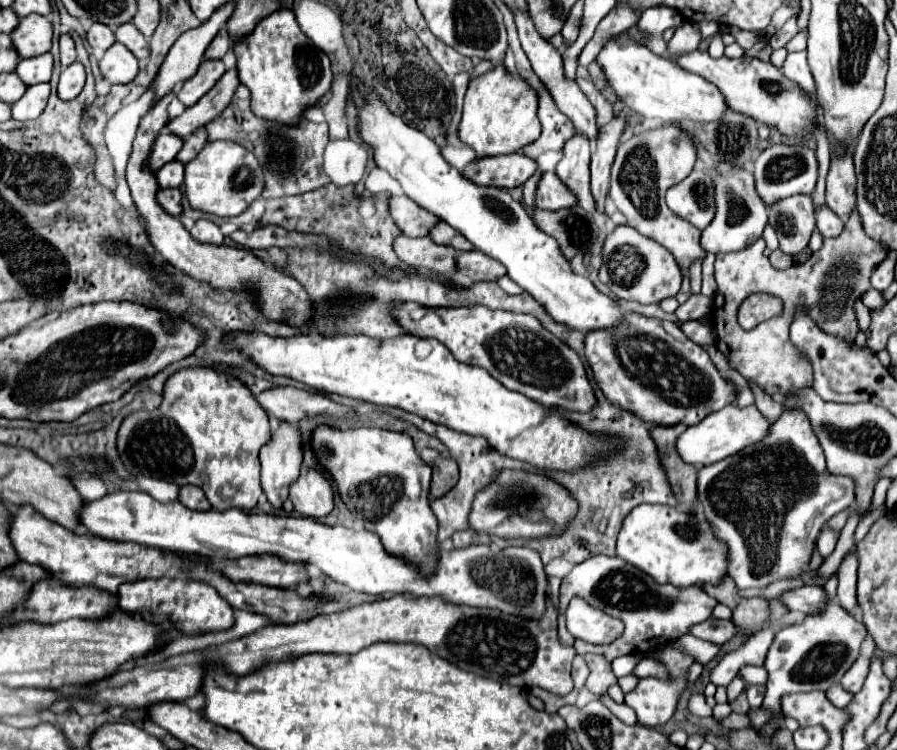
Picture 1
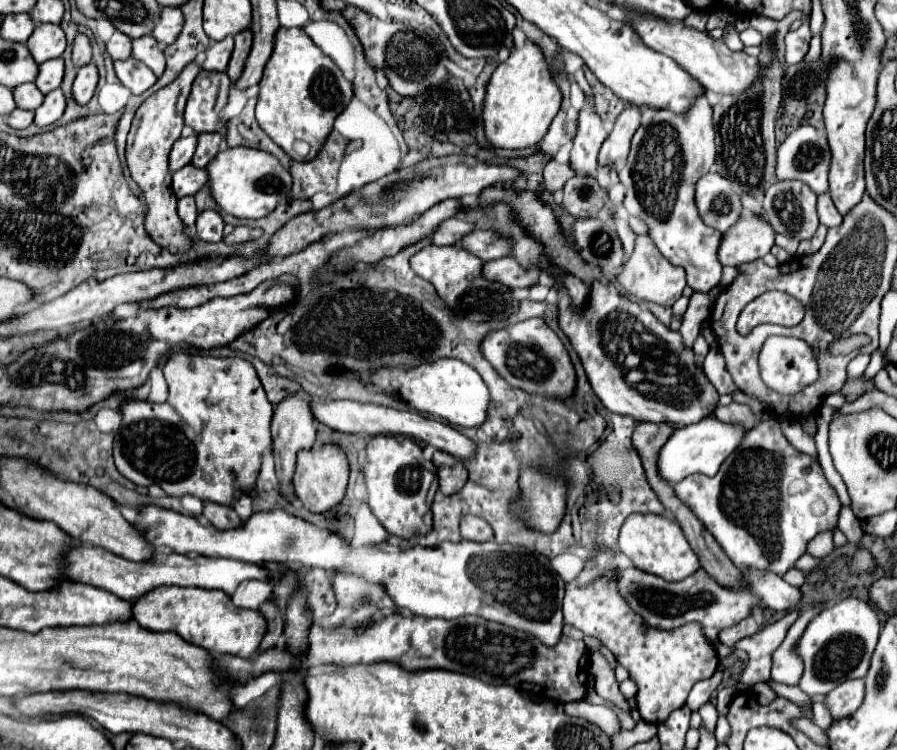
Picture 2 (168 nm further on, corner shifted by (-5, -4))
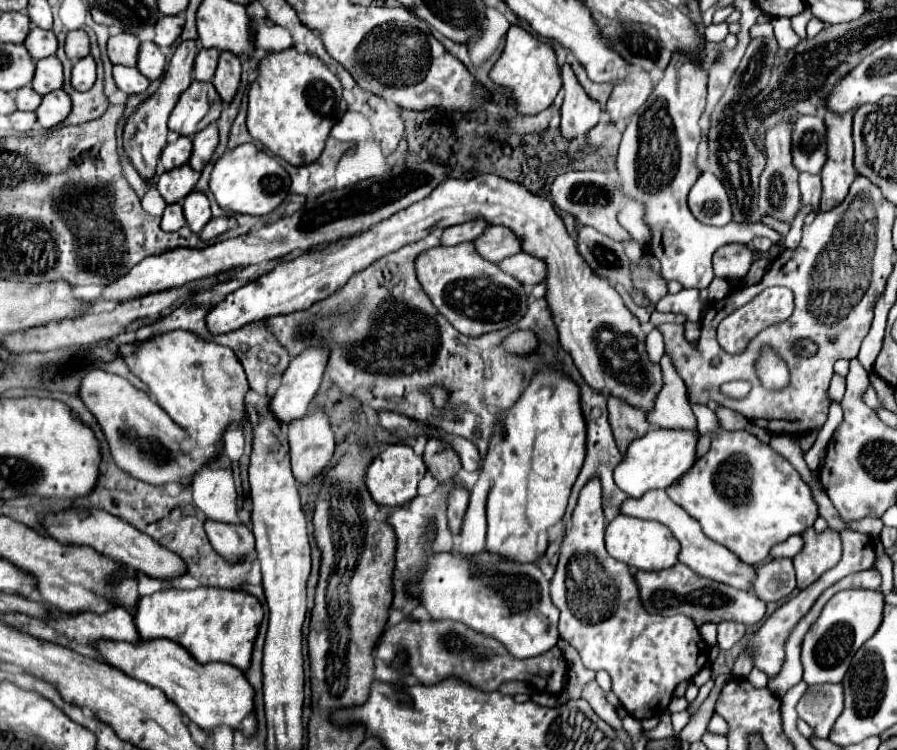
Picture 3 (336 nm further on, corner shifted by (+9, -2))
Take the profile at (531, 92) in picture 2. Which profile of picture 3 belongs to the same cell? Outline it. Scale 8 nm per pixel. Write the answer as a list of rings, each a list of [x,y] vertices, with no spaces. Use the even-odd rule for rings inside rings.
[[[512,25],[508,29],[504,51],[496,61],[494,69],[490,71],[490,79],[502,87],[512,89],[520,113],[532,113],[532,115],[544,111],[554,101],[556,93],[562,87],[562,75],[552,45],[536,39],[532,33],[528,33],[518,25]]]

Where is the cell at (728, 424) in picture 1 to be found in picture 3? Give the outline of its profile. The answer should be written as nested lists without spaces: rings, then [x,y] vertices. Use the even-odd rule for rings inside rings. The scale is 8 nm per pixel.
[[[652,427],[642,439],[634,439],[622,461],[614,469],[614,483],[628,495],[628,497],[642,497],[646,491],[652,489],[666,489],[670,487],[682,473],[686,473],[694,465],[696,457],[696,431],[662,431]]]

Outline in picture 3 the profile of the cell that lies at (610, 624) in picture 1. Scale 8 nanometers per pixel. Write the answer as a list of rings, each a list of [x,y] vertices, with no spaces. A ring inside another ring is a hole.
[[[592,477],[580,491],[572,523],[560,547],[556,573],[550,581],[550,597],[560,609],[560,637],[580,653],[586,669],[608,671],[616,697],[636,719],[662,715],[676,685],[692,679],[708,663],[710,647],[700,637],[696,623],[686,615],[664,617],[648,613],[640,601],[634,571],[608,555],[604,547],[602,487],[598,477]],[[594,613],[610,615],[598,623],[590,623],[590,615]]]

